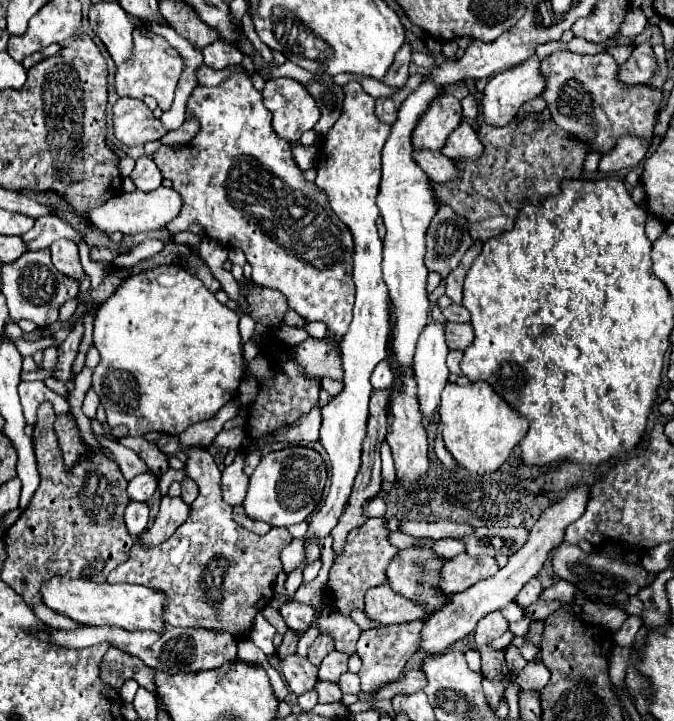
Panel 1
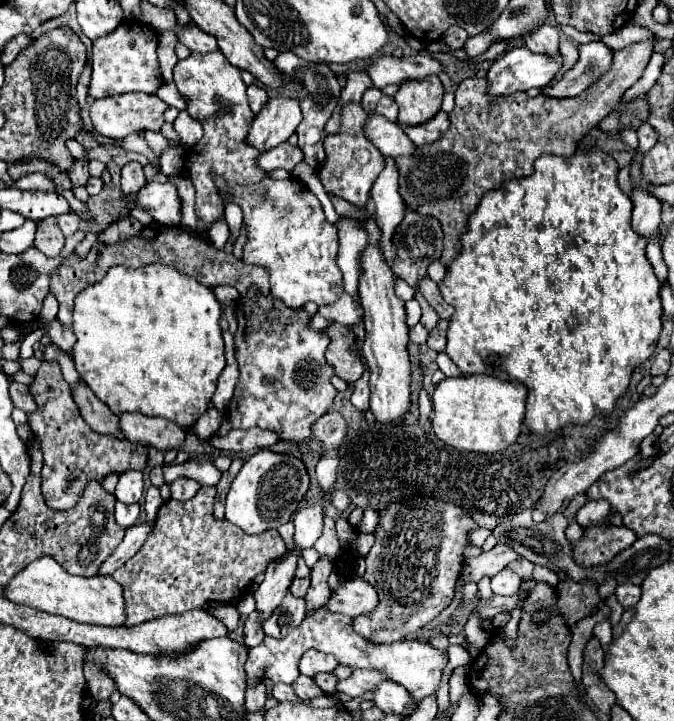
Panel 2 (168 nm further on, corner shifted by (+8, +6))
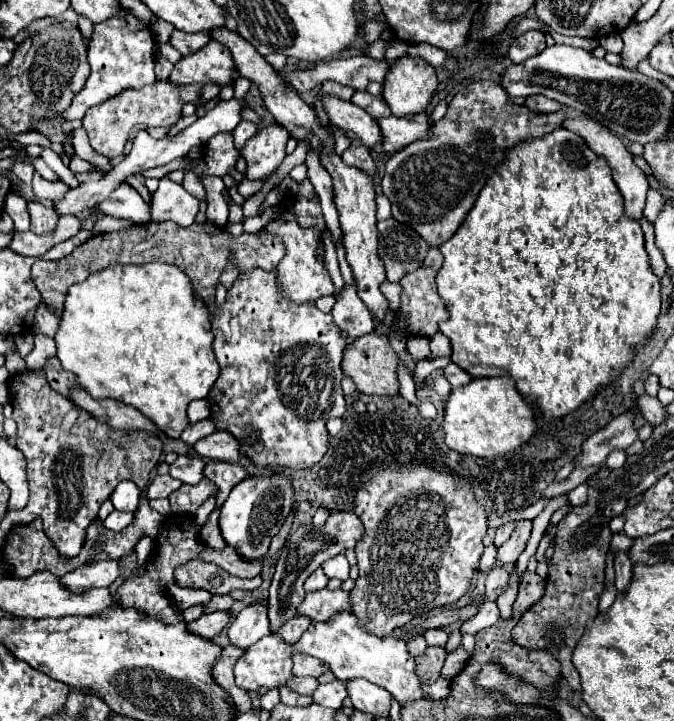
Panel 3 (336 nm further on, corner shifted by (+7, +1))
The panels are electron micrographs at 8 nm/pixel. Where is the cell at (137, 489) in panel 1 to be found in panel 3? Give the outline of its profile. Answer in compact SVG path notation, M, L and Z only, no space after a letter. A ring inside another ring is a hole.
M125 481L119 487L115 487L115 491L111 495L111 503L117 511L131 511L133 513L137 509L139 497L141 497L141 493L139 493L137 485Z

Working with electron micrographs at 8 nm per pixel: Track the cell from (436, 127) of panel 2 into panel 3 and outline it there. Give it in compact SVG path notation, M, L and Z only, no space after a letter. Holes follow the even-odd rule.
M425 113L405 115L405 117L391 115L385 119L377 119L377 125L381 127L381 143L373 151L375 153L395 153L401 147L407 147L409 143L427 137L429 117Z

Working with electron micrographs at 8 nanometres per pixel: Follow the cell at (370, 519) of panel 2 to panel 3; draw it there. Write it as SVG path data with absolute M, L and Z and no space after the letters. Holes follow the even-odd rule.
M335 511L329 515L323 527L315 527L313 523L303 523L297 527L295 533L289 535L285 541L285 547L277 553L277 563L275 563L275 575L269 587L269 621L271 621L271 631L277 631L285 621L293 619L297 605L305 597L303 583L307 577L323 565L323 561L339 555L343 549L351 551L355 543L363 537L363 523L357 519L355 513L351 511Z

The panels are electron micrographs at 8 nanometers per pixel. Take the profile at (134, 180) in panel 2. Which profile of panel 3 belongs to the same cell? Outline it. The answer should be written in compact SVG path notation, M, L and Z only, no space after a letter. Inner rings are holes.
M121 183L113 191L113 195L109 195L109 199L105 199L101 203L101 213L103 215L117 217L117 219L127 219L127 221L131 221L135 225L141 225L141 223L149 223L151 221L149 205L127 183Z

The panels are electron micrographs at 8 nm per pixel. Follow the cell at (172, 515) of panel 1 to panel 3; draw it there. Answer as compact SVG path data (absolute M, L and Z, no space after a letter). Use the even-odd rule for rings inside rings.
M97 561L63 575L61 585L69 587L69 591L73 593L81 593L97 587L109 587L117 579L117 575L119 575L117 561Z

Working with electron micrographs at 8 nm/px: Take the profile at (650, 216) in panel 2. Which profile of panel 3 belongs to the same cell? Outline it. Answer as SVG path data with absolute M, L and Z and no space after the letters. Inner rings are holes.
M567 117L563 119L561 123L565 129L581 135L585 139L585 143L593 149L593 153L601 155L609 167L611 167L611 173L613 173L613 181L617 185L617 189L621 191L623 199L625 199L625 213L633 219L641 219L643 215L643 209L645 209L645 195L647 195L647 189L649 189L649 183L647 183L647 177L643 175L643 171L633 163L633 157L631 153L625 149L625 145L621 143L621 139L617 135L613 135L609 129L601 127L599 123L587 119L587 117Z

